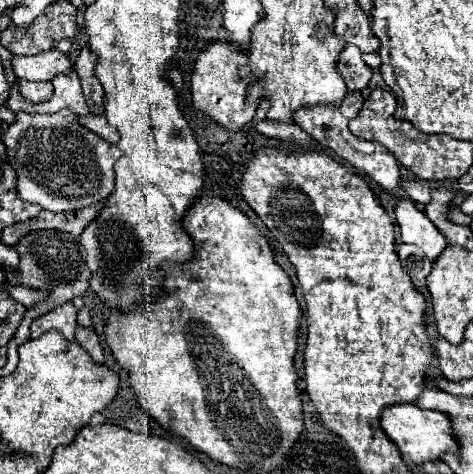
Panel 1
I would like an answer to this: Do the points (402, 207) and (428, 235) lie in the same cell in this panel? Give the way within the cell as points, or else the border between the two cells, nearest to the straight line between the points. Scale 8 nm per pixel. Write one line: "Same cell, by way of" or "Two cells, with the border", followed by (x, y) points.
Same cell, by way of (426, 235)

